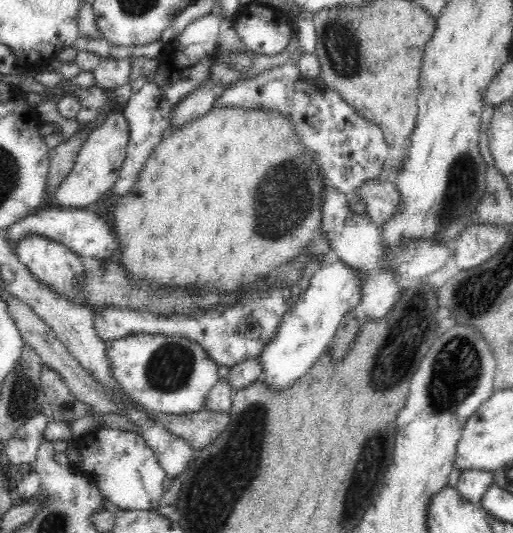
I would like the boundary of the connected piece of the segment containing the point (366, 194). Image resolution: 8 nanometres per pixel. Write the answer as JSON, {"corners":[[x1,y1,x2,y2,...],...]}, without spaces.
{"corners":[[379,178,366,180,356,188,353,195,364,202,368,218,378,227,400,213,400,192,396,183,381,181]]}

